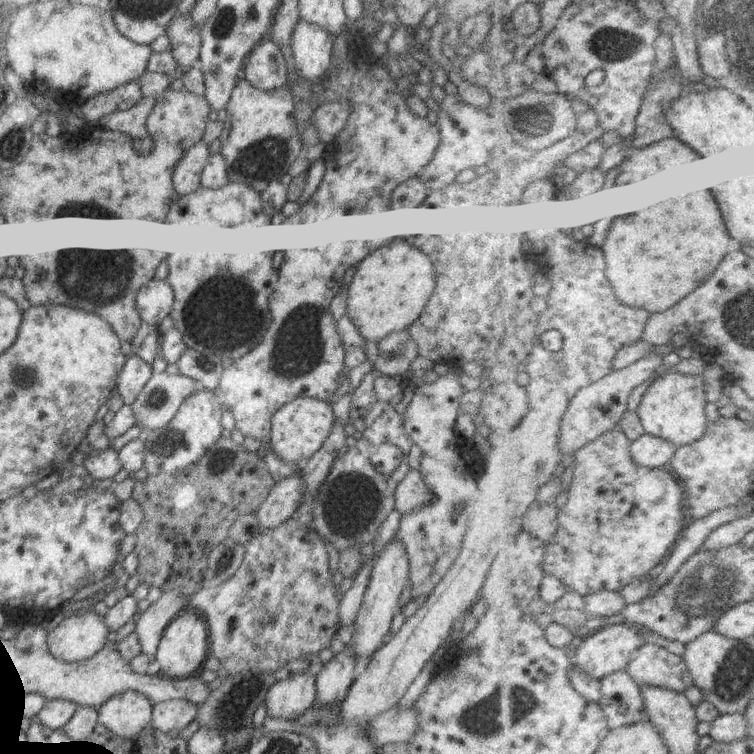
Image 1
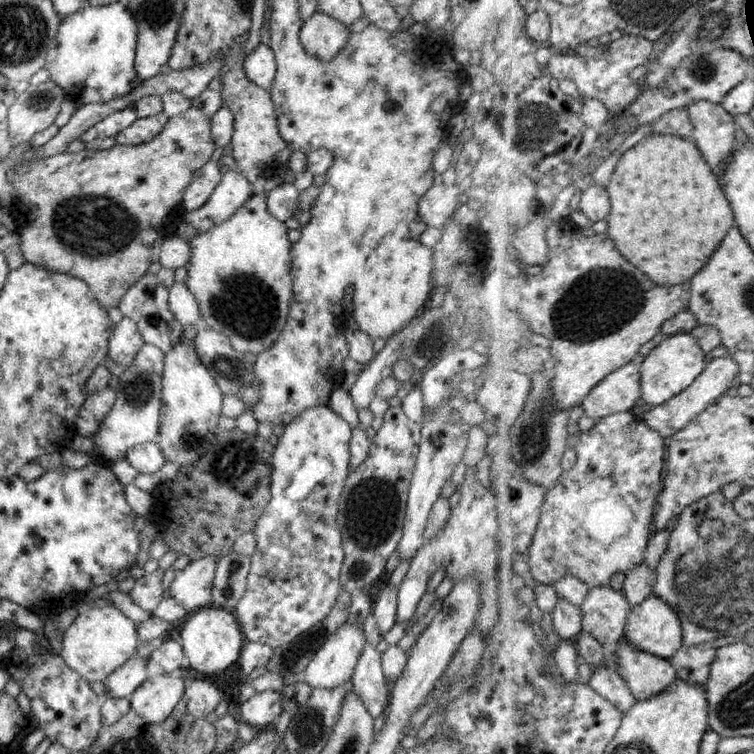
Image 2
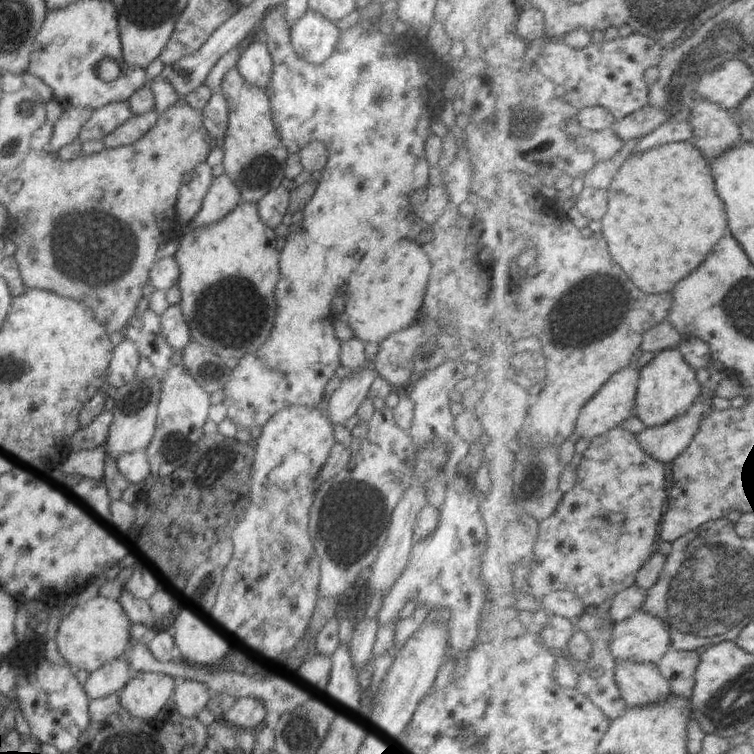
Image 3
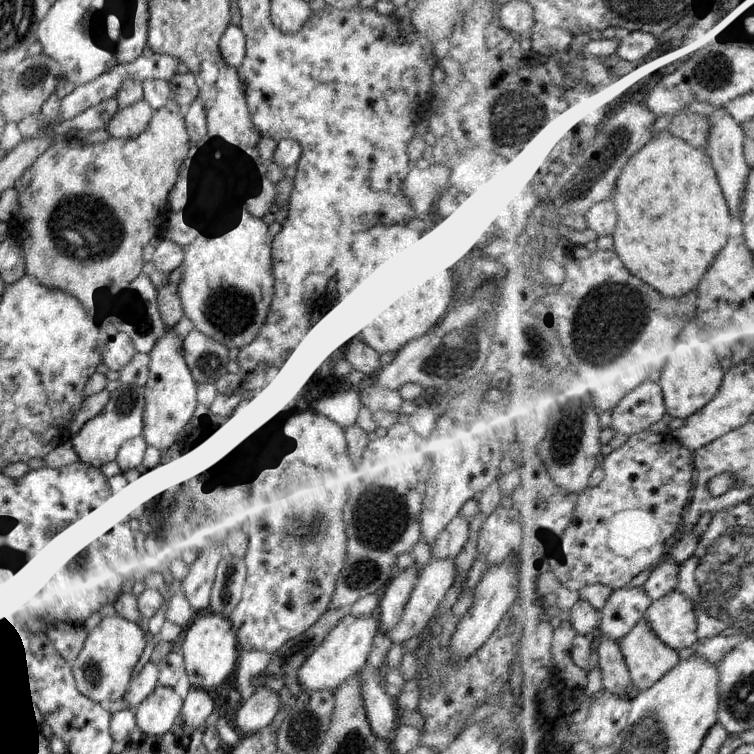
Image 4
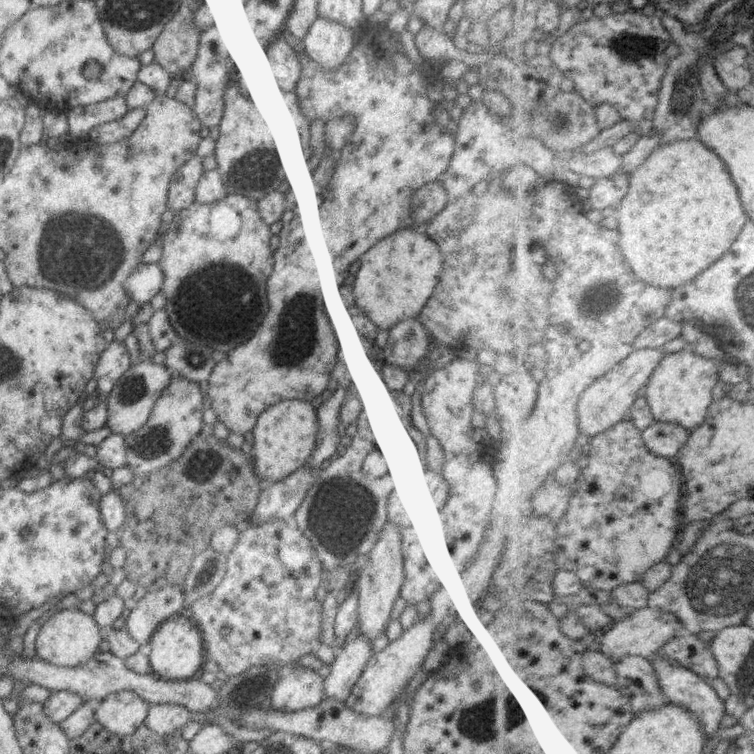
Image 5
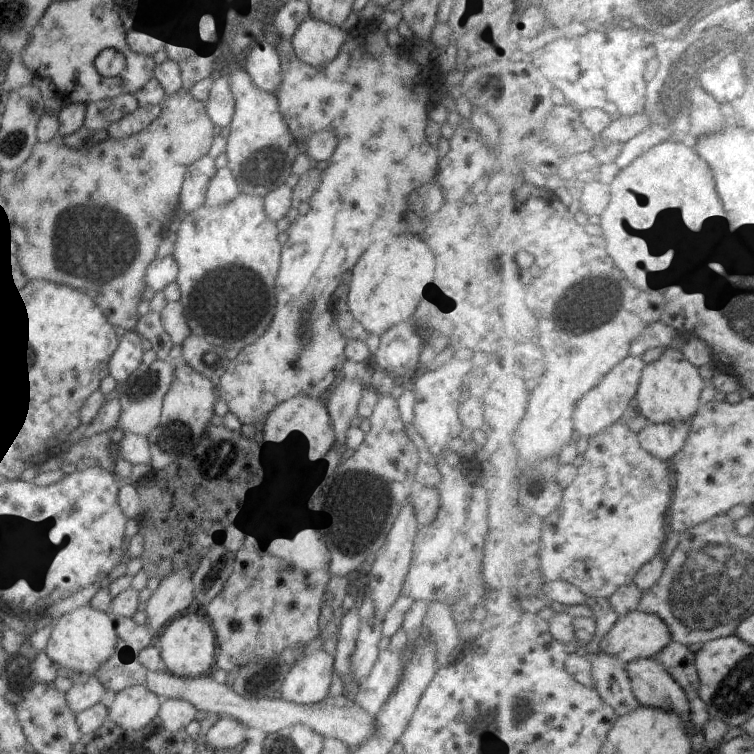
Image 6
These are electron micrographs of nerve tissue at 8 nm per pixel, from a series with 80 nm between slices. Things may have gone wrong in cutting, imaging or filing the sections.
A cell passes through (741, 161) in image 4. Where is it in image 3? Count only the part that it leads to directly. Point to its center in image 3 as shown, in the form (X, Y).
(714, 132)

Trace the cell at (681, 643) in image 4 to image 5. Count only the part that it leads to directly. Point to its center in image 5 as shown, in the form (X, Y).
(642, 634)

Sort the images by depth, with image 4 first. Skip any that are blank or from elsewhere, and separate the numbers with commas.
4, 2, 3, 6, 5, 1

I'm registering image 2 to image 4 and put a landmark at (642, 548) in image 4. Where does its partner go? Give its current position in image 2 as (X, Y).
(621, 539)

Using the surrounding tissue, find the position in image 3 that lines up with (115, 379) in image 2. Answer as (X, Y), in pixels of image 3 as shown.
(116, 399)

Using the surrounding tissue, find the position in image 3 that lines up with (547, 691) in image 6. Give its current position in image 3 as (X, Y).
(539, 702)

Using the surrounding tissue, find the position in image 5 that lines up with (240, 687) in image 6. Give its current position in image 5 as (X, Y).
(234, 690)

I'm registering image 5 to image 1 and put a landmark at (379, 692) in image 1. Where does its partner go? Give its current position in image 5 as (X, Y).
(377, 695)

